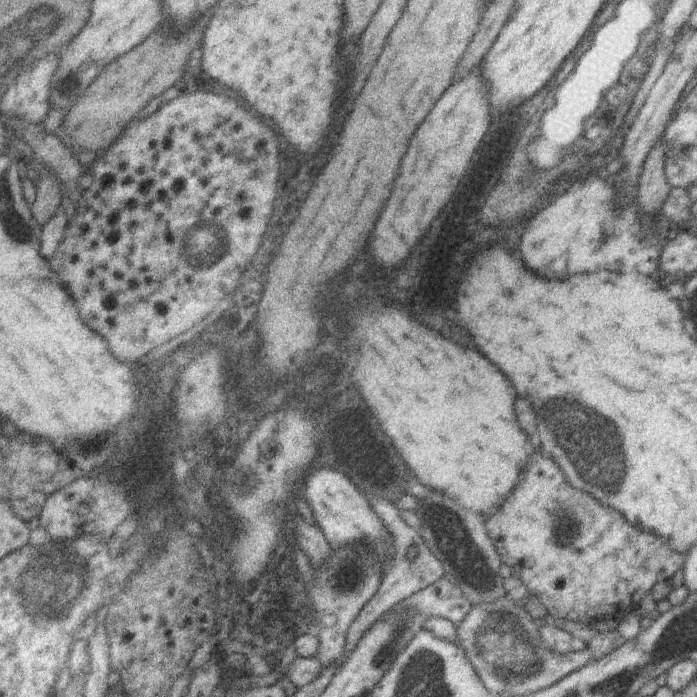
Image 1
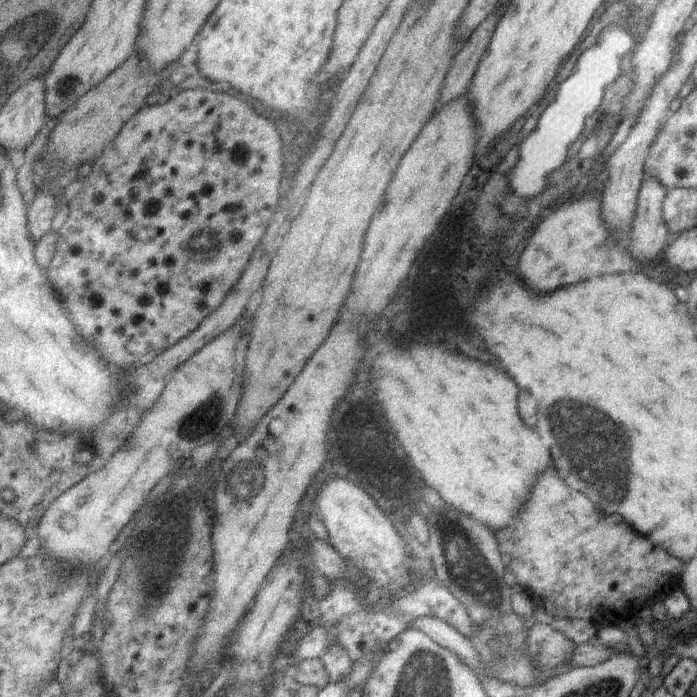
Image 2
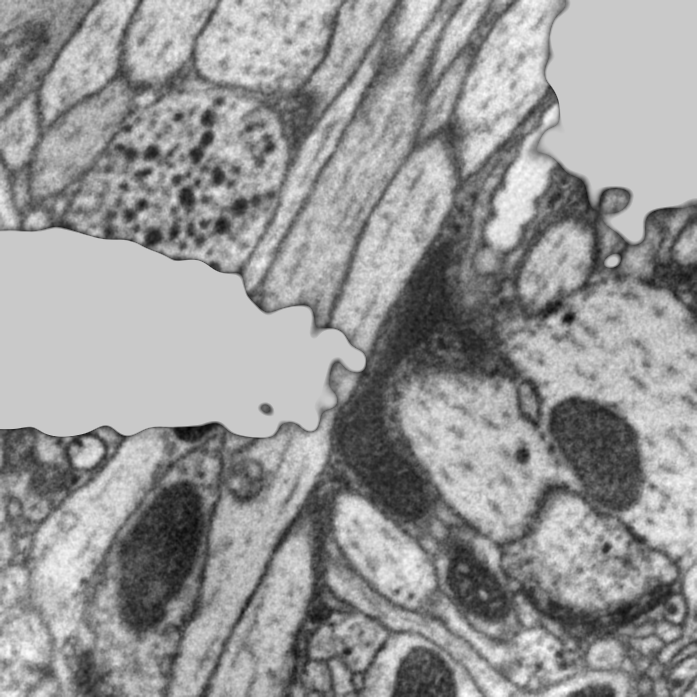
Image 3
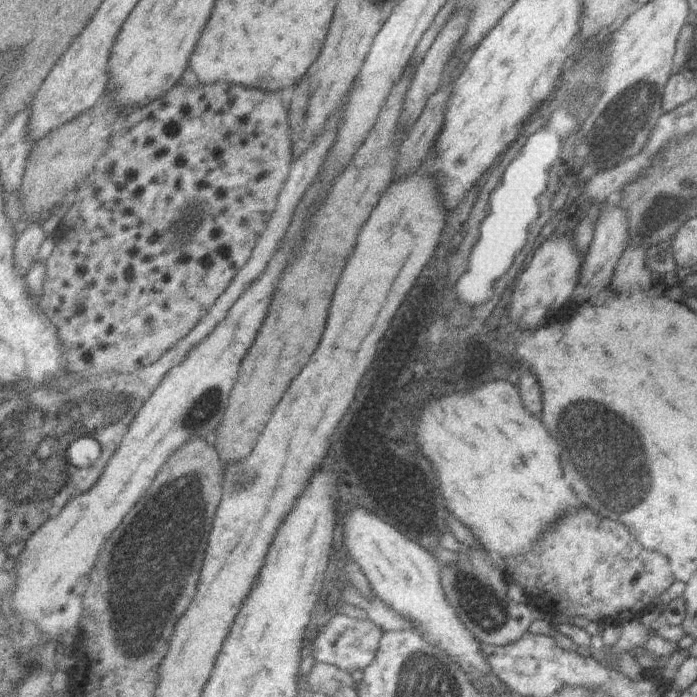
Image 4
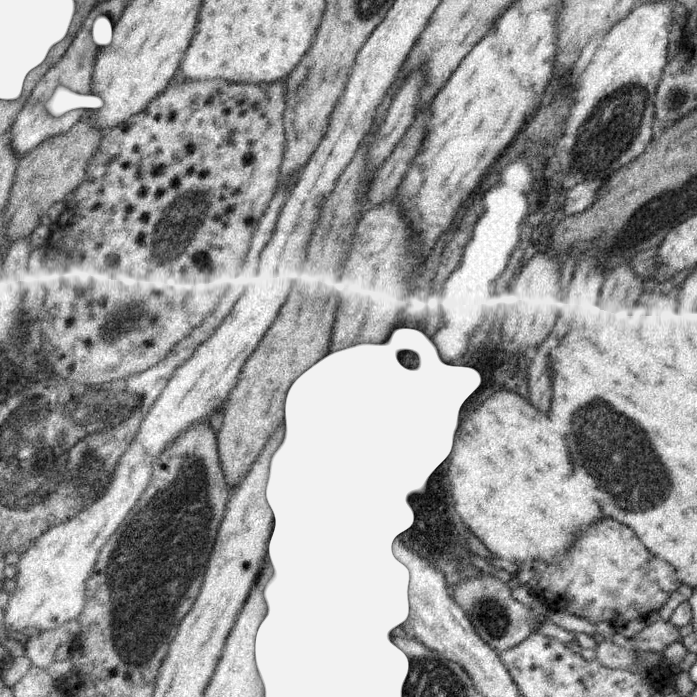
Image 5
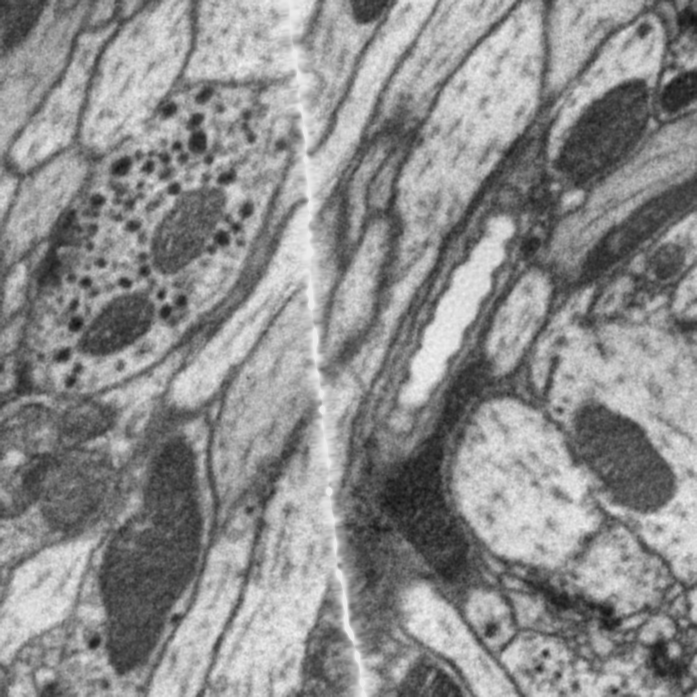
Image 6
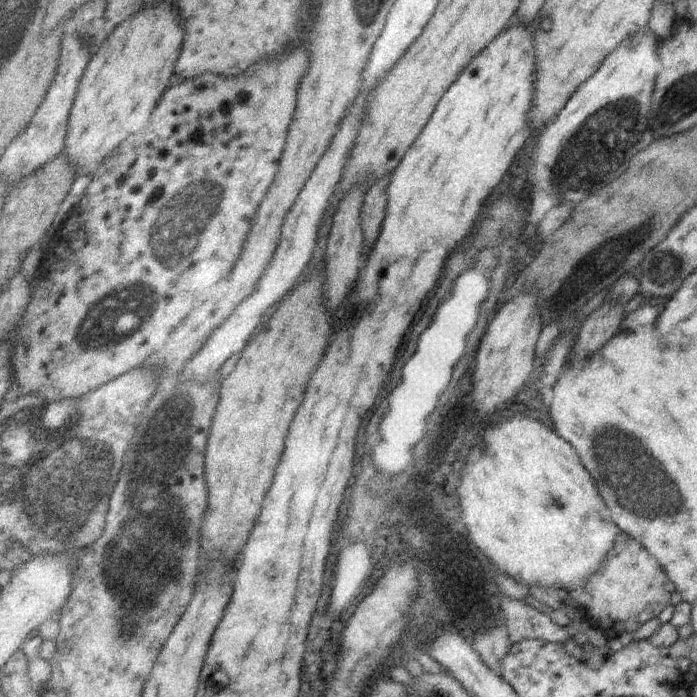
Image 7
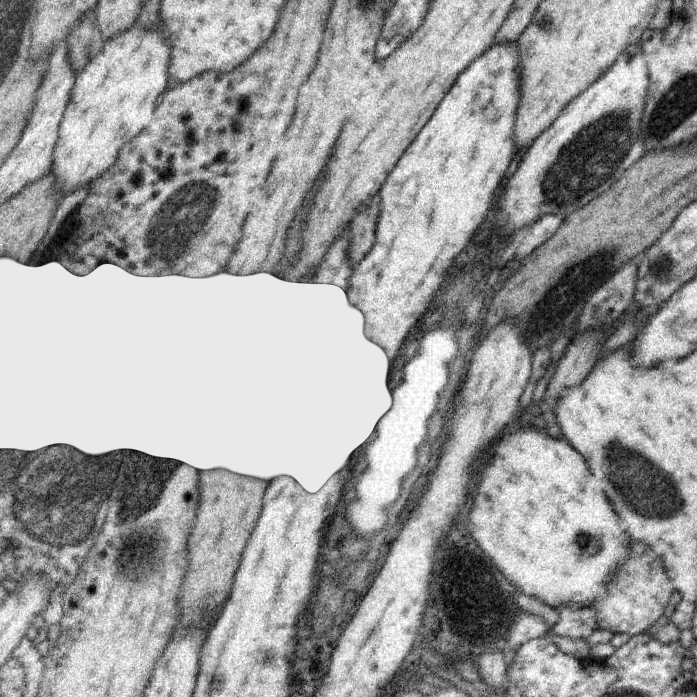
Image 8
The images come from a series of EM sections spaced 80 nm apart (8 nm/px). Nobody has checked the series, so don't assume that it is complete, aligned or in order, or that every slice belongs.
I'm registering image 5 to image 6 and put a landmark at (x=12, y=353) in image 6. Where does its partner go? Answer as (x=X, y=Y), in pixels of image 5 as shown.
(x=17, y=347)

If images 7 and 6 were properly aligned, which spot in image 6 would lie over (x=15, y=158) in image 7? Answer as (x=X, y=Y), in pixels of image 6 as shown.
(x=16, y=164)

